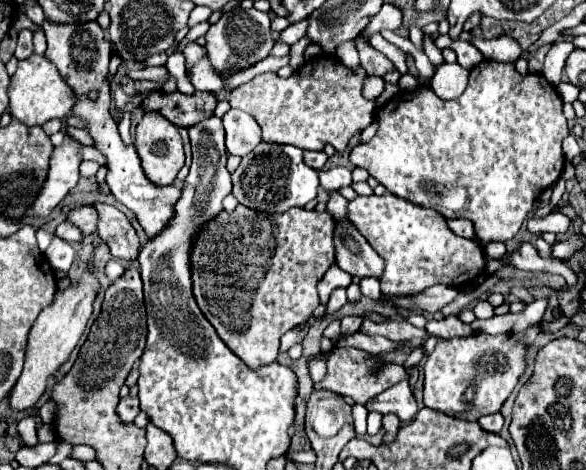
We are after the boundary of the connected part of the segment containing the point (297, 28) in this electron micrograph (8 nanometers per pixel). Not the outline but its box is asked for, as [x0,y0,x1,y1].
[279,18,309,44]

